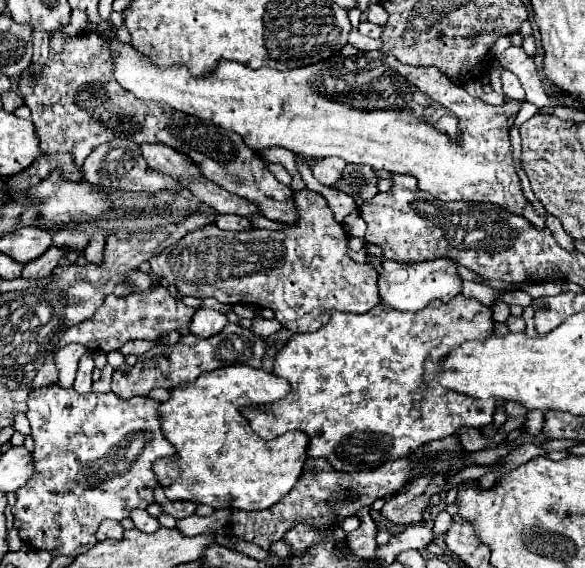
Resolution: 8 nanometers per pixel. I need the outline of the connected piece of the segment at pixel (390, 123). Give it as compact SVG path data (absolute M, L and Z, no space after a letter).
M89 21L85 31L97 33L109 45L115 81L139 101L167 103L171 109L185 115L209 119L223 129L239 133L253 151L283 147L303 157L341 157L347 163L367 163L375 169L417 177L419 189L437 199L495 203L521 215L525 195L515 173L503 107L493 107L471 97L437 67L405 65L383 51L361 51L347 43L337 55L291 71L277 71L271 67L249 69L237 61L221 61L215 71L195 79L189 69L181 65L157 67L145 53L119 41L113 29L101 29L97 23Z

